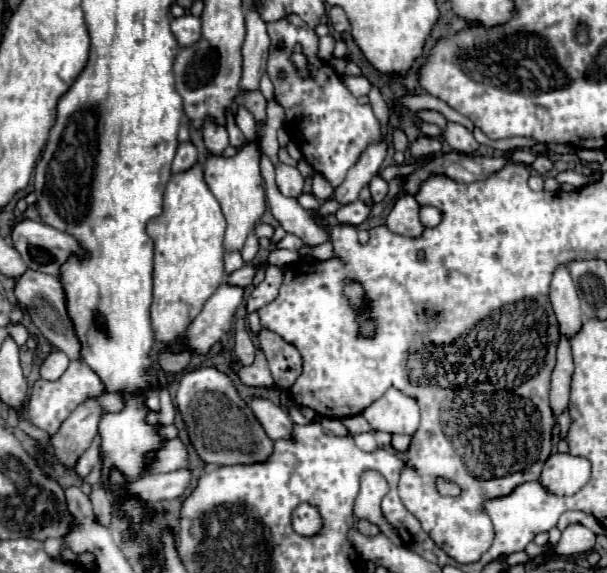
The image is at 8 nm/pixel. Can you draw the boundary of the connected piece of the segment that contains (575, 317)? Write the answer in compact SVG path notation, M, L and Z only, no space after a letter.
M560 264L550 282L550 302L556 312L560 332L564 336L572 336L582 328L582 310L580 310L580 300L574 288L574 280L570 278L570 272L564 264Z

